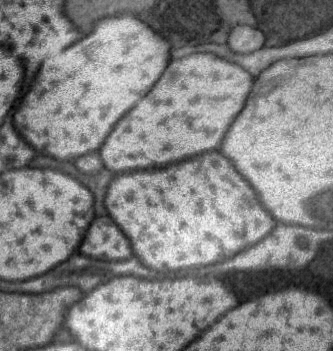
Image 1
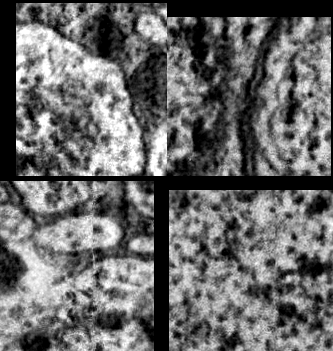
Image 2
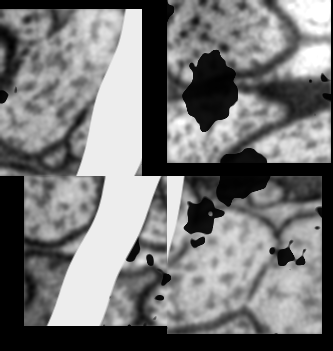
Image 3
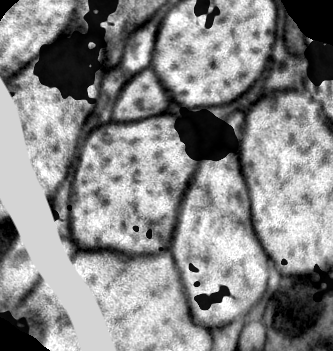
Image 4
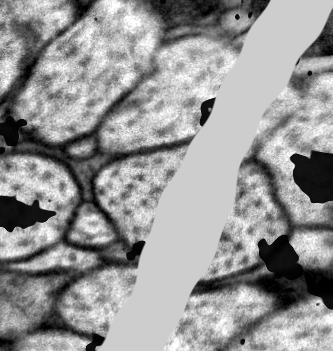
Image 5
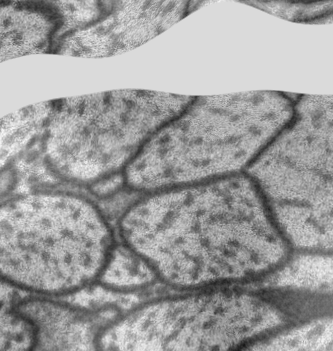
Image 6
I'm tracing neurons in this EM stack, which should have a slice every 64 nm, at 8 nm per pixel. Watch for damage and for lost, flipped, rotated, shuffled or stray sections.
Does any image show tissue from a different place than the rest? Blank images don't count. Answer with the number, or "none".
2

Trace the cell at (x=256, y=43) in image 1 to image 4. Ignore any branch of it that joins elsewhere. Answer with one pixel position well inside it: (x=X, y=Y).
(x=251, y=339)

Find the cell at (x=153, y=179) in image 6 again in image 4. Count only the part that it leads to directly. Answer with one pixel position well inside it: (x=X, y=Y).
(x=223, y=268)

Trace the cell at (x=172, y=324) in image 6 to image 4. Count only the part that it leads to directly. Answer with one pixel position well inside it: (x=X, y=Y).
(x=44, y=109)

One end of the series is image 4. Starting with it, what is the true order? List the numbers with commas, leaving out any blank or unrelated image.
4, 6, 3, 5, 1

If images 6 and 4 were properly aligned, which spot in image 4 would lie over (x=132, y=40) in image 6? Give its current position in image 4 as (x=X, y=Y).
(x=299, y=207)

